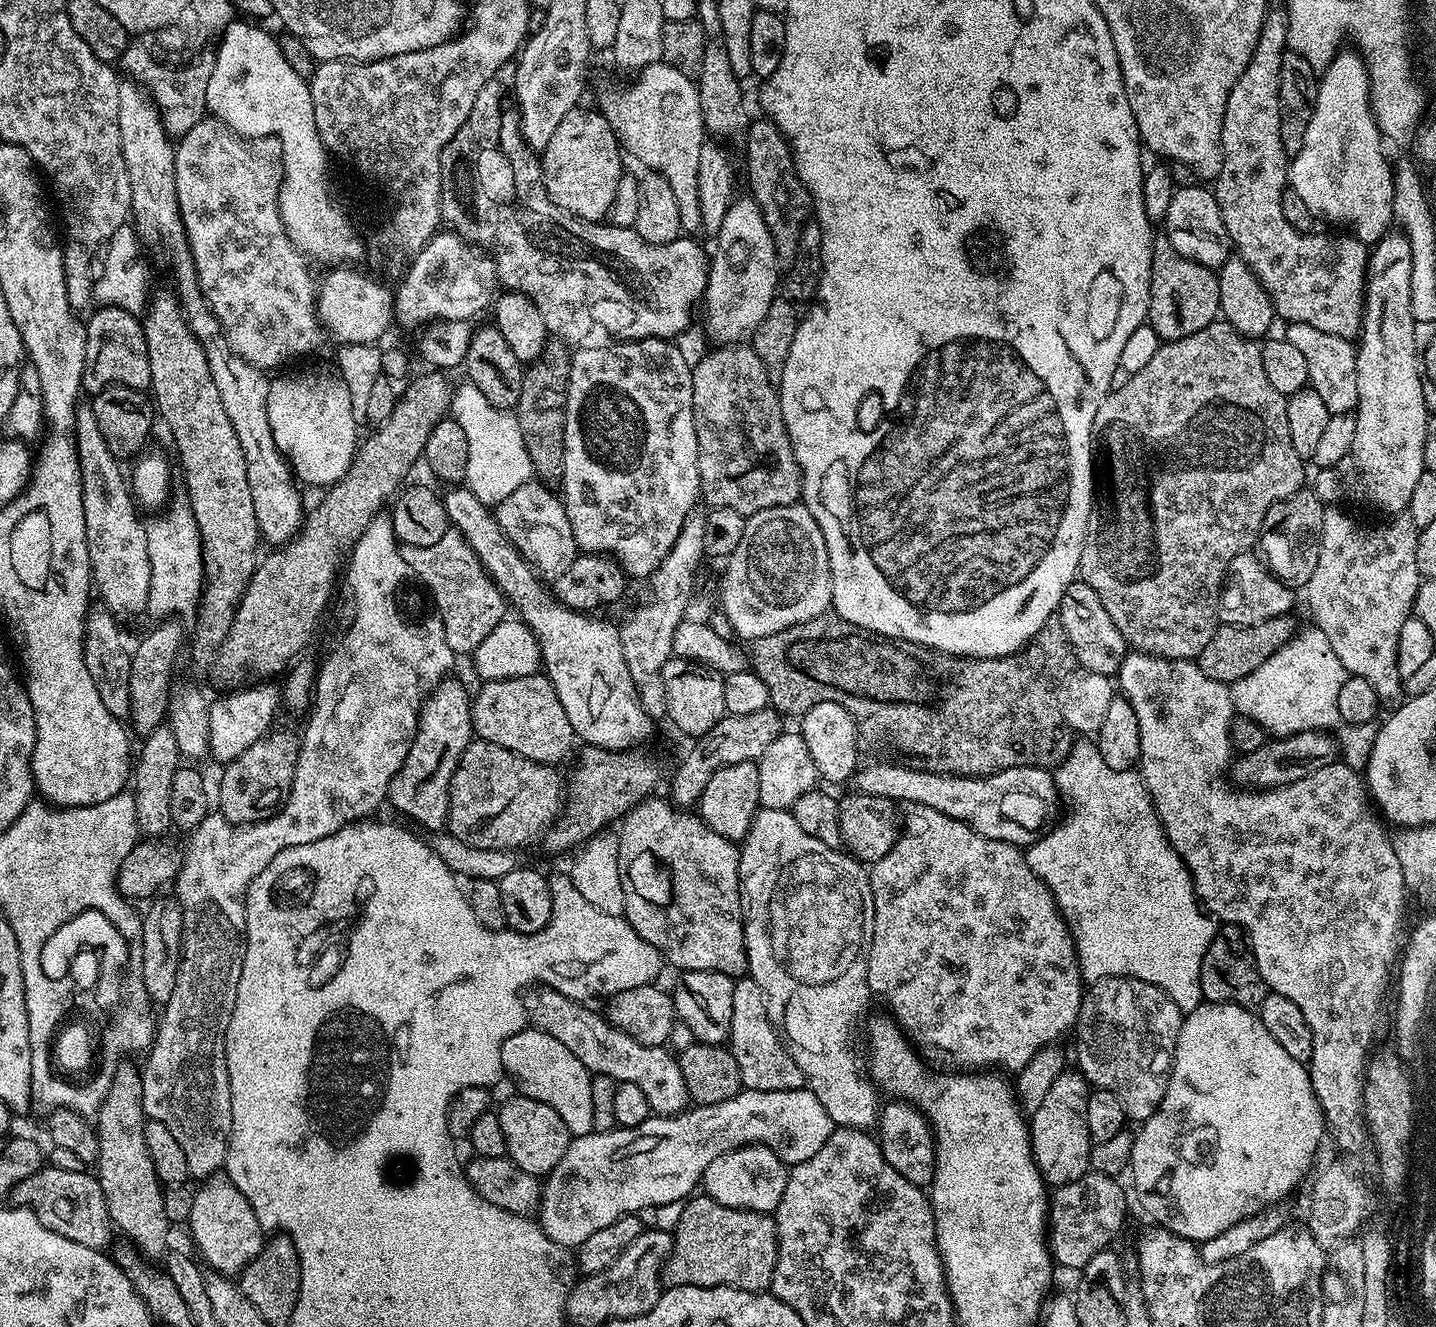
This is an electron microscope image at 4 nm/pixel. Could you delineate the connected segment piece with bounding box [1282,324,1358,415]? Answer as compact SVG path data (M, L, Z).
M1288 324L1285 329L1282 332L1283 339L1288 340L1297 350L1302 350L1310 386L1322 397L1322 402L1326 402L1326 410L1331 415L1355 413L1358 402L1358 366L1353 341L1326 334L1326 330L1317 330L1305 324Z

